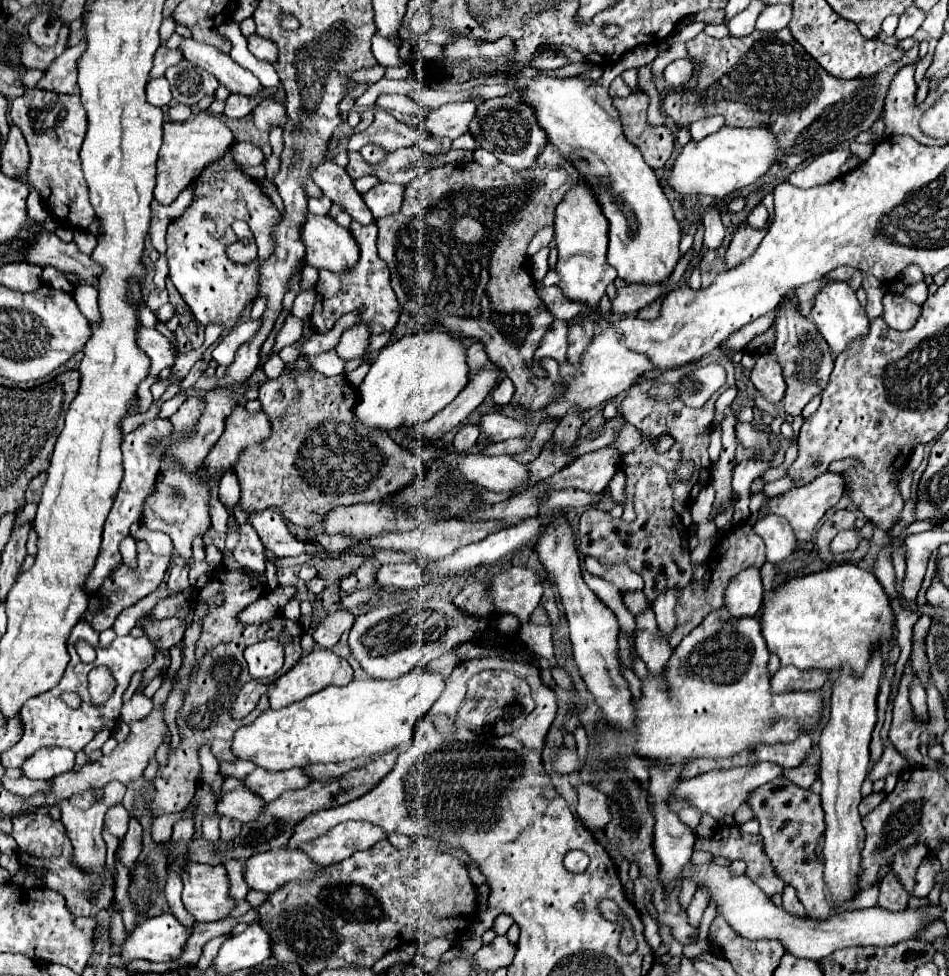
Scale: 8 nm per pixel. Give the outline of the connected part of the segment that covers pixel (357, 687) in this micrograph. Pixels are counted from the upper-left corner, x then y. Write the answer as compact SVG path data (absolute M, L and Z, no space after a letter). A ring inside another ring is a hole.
M414 668L396 680L352 680L346 686L328 686L296 704L282 710L268 710L254 720L254 724L242 726L234 734L232 752L242 760L252 760L266 770L286 770L294 766L308 766L314 762L344 762L358 756L374 756L388 750L404 750L414 736L418 720L434 706L444 692L446 678L440 672L428 668Z

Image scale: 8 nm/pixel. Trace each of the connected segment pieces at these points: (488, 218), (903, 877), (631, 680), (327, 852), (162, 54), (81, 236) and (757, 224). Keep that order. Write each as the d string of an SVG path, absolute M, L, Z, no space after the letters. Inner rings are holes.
M548 144L534 166L526 170L514 170L506 164L484 168L478 162L432 170L418 176L410 182L410 186L406 186L404 204L398 214L376 220L378 254L390 268L392 288L398 296L400 306L406 312L416 312L432 318L440 328L444 328L444 332L452 336L482 342L490 360L502 366L506 376L516 384L512 404L528 406L532 410L540 404L548 406L554 398L566 392L566 384L560 376L560 366L556 360L546 358L546 378L536 378L528 372L528 364L534 358L534 352L538 350L542 338L550 330L554 316L536 298L536 282L526 260L526 246L530 244L534 232L554 226L556 206L562 202L570 188L578 186L578 172L572 166L556 164L568 164L568 160ZM484 292L490 300L490 316L484 316L480 310L470 310L472 300L478 302Z
M916 844L908 850L902 850L896 854L894 864L892 864L892 872L898 876L900 884L906 888L908 894L912 894L914 884L916 884L916 870L920 866L920 862L924 860L924 856L928 854L928 848L924 844Z
M622 668L622 672L624 672L624 677L628 680L629 688L634 698L639 698L641 696L641 685L642 681L639 680L634 672L630 672L630 670L624 670Z
M354 820L334 826L326 836L302 844L302 850L318 864L330 866L350 858L358 850L372 848L378 840L386 838L386 832L376 824Z
M160 46L156 50L156 54L154 54L154 66L150 70L150 78L162 78L164 72L166 72L166 68L170 68L170 66L182 62L182 60L184 60L184 56L182 56L180 48L170 50L170 48Z
M74 230L73 242L78 246L81 252L90 255L95 248L95 236L86 237L87 230Z
M759 203L752 210L747 219L747 223L755 229L762 229L765 227L768 217L769 214L766 207L762 203Z

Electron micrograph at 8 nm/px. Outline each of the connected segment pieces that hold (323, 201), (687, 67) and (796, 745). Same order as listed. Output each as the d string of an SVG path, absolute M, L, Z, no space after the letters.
M322 196L322 198L309 198L308 210L318 216L324 216L324 214L328 214L330 204L332 204L332 202L330 202L326 196Z
M674 60L664 70L664 78L670 88L680 88L682 84L688 82L690 76L692 76L692 62L690 60Z
M798 734L798 740L794 740L792 744L774 744L774 746L758 744L758 748L754 748L754 754L758 756L758 760L772 760L780 762L786 768L796 768L810 754L810 746L812 746L810 736Z

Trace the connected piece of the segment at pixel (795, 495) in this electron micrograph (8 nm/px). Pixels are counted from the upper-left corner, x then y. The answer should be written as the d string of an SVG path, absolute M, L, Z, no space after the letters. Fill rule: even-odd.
M824 472L822 476L818 476L818 480L812 480L810 484L804 484L800 488L792 488L792 490L784 492L780 498L772 498L766 508L762 508L756 516L752 516L748 520L748 526L752 526L760 516L766 516L770 512L770 514L778 514L778 516L786 518L800 542L812 540L820 518L824 516L824 512L830 506L834 506L840 500L840 496L844 494L844 490L846 490L846 484L842 484L842 474L840 472Z

